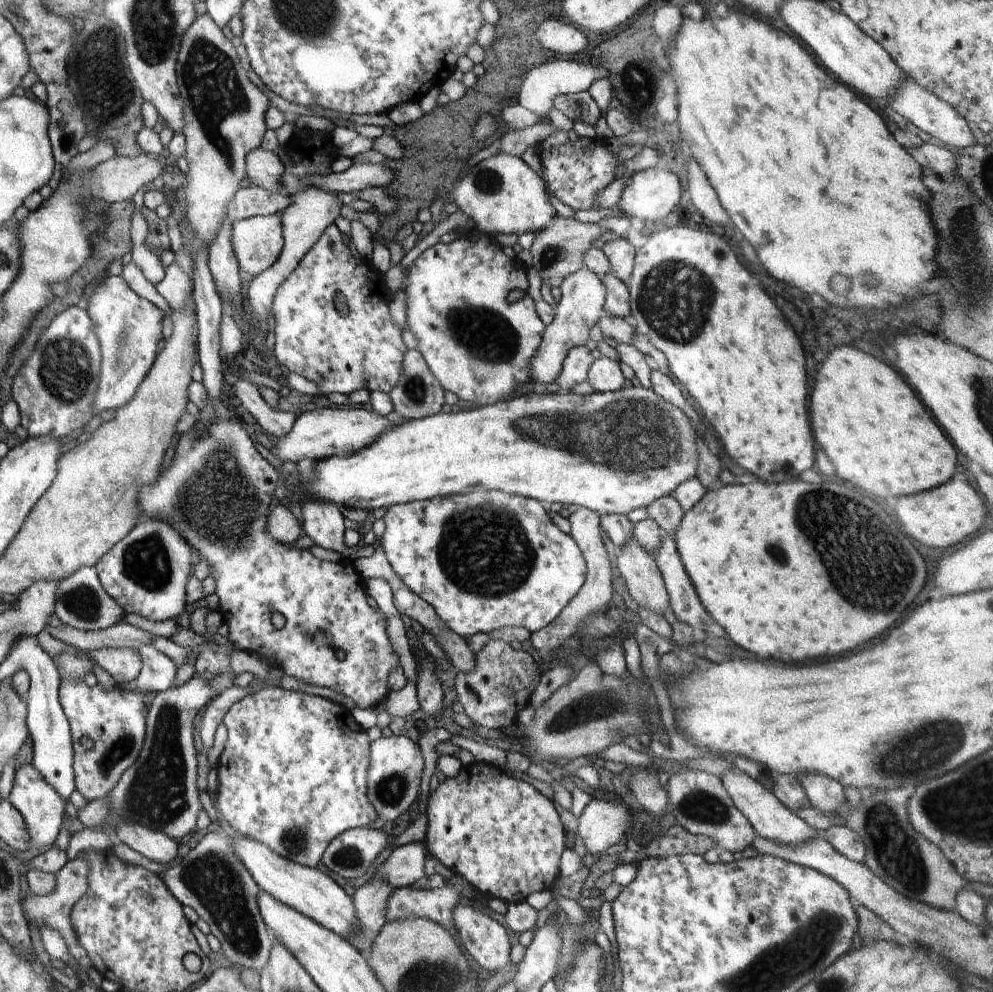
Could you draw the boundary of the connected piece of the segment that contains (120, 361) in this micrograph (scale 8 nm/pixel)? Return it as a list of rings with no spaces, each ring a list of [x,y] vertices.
[[[108,272],[99,278],[85,311],[92,312],[92,316],[96,316],[96,324],[100,324],[96,332],[100,332],[100,340],[104,340],[104,388],[100,388],[100,396],[95,396],[92,402],[92,416],[98,416],[100,412],[106,410],[116,412],[134,398],[133,393],[138,390],[138,386],[156,360],[156,346],[162,337],[162,321],[165,314],[153,302],[139,297],[132,288],[128,288],[121,275],[116,276]]]

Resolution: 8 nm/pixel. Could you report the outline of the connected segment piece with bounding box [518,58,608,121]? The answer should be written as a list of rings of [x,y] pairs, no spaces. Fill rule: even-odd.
[[[575,58],[568,60],[554,60],[545,62],[542,65],[530,69],[523,78],[523,83],[518,94],[518,103],[520,106],[533,112],[540,120],[548,121],[548,112],[554,108],[554,100],[558,96],[581,93],[588,91],[588,88],[598,80],[598,78],[607,77],[604,68],[586,66],[582,62],[577,62]]]

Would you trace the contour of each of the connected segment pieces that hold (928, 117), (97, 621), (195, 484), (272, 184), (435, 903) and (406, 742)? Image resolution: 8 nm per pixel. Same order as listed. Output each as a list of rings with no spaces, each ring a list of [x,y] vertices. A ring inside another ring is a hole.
[[[908,77],[908,80],[898,88],[898,92],[892,96],[889,103],[892,110],[898,112],[900,116],[904,116],[906,120],[910,120],[916,130],[926,132],[937,140],[957,149],[974,146],[974,134],[972,134],[972,130],[970,130],[969,124],[964,120],[964,117],[960,116],[951,104],[940,100],[939,96],[928,92],[926,88],[918,86],[912,78]]]
[[[82,566],[74,574],[63,578],[56,588],[55,614],[64,625],[78,630],[97,631],[112,628],[125,617],[124,610],[117,601],[112,600],[98,580],[92,566]]]
[[[198,418],[194,422],[194,426],[188,432],[188,437],[181,438],[176,444],[176,450],[174,458],[168,468],[162,470],[161,476],[158,476],[156,484],[154,486],[142,486],[140,488],[140,495],[138,496],[138,504],[142,508],[142,514],[138,518],[139,522],[144,520],[154,520],[154,518],[160,518],[164,522],[168,522],[172,528],[176,528],[180,532],[180,536],[190,544],[190,548],[194,548],[198,551],[199,555],[203,556],[204,560],[210,564],[210,570],[212,570],[212,577],[215,580],[216,589],[215,593],[219,598],[218,611],[222,614],[224,622],[228,626],[228,636],[224,639],[223,643],[220,643],[220,651],[218,652],[218,646],[206,646],[196,662],[194,662],[194,672],[198,676],[202,676],[204,680],[212,680],[214,676],[222,676],[226,672],[231,671],[230,667],[230,654],[232,652],[249,652],[253,655],[257,655],[261,660],[266,661],[269,667],[279,667],[292,678],[304,682],[304,684],[314,684],[318,688],[330,688],[346,698],[350,698],[356,706],[360,708],[372,708],[378,705],[382,700],[387,698],[389,693],[388,676],[392,670],[396,670],[396,666],[400,664],[400,658],[392,646],[392,641],[388,640],[388,634],[386,634],[386,618],[384,614],[380,612],[380,609],[374,605],[365,594],[363,587],[363,579],[359,574],[359,571],[354,567],[353,563],[349,561],[342,561],[338,563],[321,560],[313,555],[310,548],[299,548],[293,546],[293,544],[280,544],[276,542],[267,530],[267,517],[268,512],[272,505],[276,502],[274,498],[274,490],[276,490],[276,483],[278,481],[277,470],[266,459],[256,451],[256,447],[252,443],[251,436],[248,435],[244,429],[242,422],[239,418],[227,418],[222,420],[214,420],[210,426],[204,426]],[[273,612],[280,612],[285,618],[285,627],[274,628],[272,624]],[[318,630],[321,636],[318,637],[318,643],[316,644],[316,638],[314,633]]]
[[[262,147],[255,148],[248,154],[246,178],[251,180],[250,184],[264,188],[270,194],[285,194],[284,186],[282,186],[285,165],[280,161],[278,154],[262,149]]]
[[[424,884],[394,889],[386,904],[386,921],[426,918],[444,926],[458,943],[451,919],[452,908],[459,904],[458,900],[460,893],[453,885],[432,889]]]
[[[392,734],[370,743],[370,768],[368,768],[368,800],[376,810],[378,818],[384,822],[394,822],[400,814],[406,812],[412,802],[419,798],[419,786],[424,758],[419,744],[412,742],[408,736]]]

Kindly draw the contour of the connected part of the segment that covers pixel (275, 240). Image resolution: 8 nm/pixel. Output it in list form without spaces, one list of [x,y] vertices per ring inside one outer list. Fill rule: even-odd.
[[[280,214],[253,216],[232,221],[232,248],[239,270],[253,277],[270,268],[282,252],[282,220]]]

